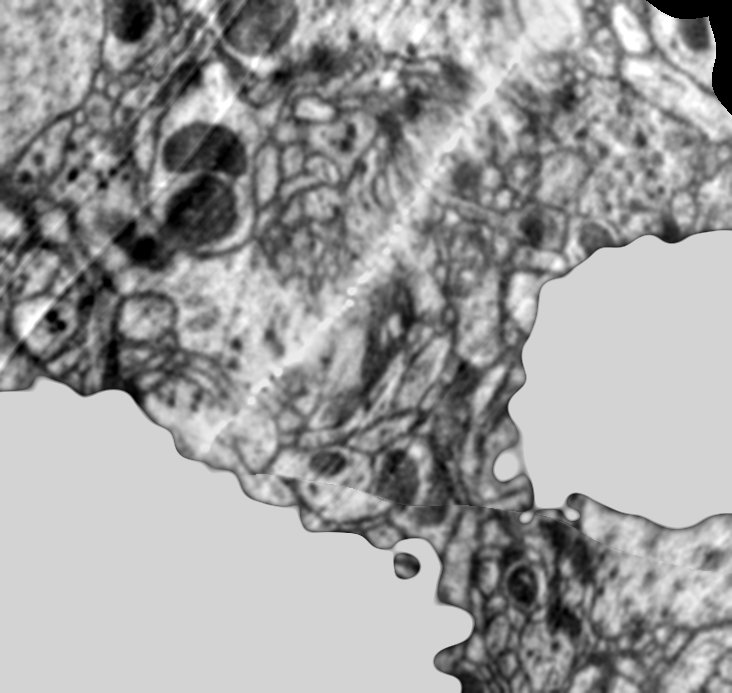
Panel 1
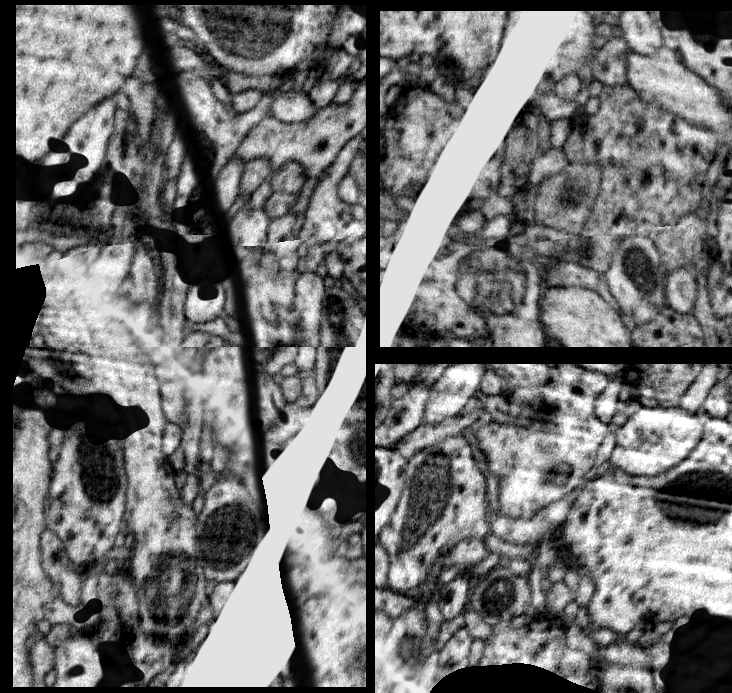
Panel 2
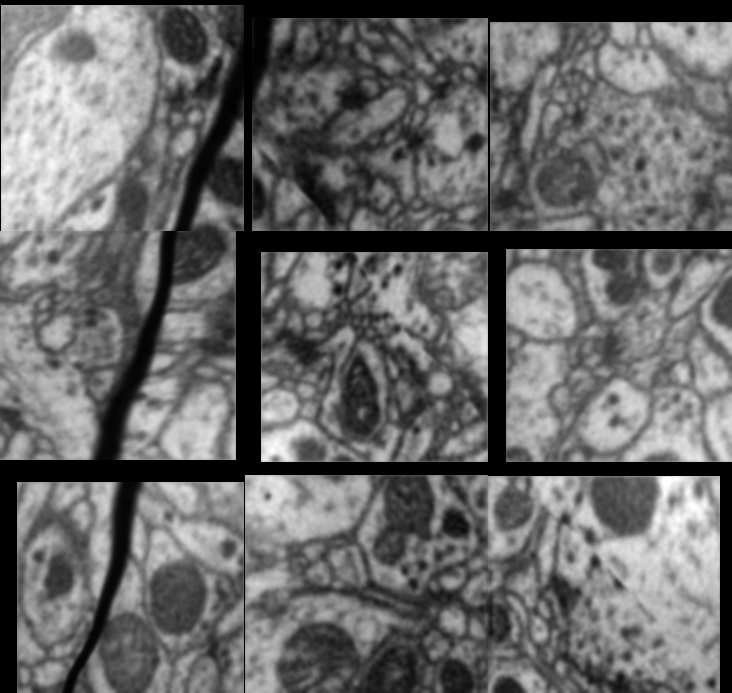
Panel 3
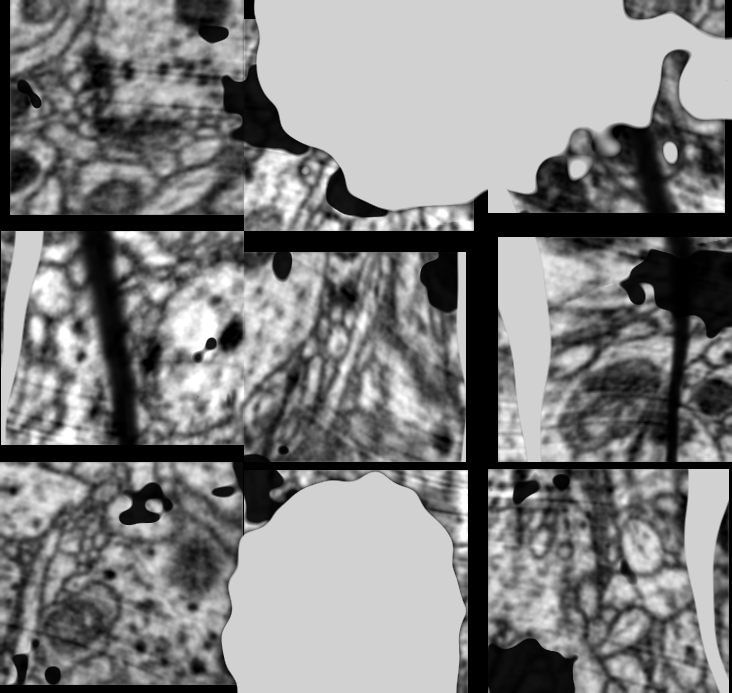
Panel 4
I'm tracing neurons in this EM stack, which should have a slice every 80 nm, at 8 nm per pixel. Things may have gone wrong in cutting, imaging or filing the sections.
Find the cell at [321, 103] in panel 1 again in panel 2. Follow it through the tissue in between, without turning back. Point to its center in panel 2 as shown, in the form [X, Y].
[290, 107]

